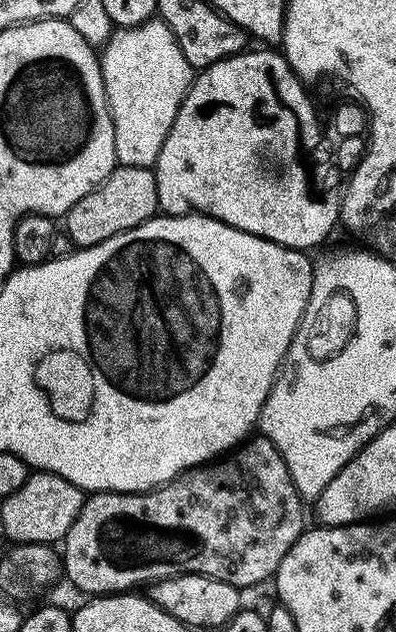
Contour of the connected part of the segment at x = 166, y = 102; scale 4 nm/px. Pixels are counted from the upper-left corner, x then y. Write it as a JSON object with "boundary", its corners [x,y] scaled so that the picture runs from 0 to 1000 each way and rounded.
{"boundary":[[[389,28],[348,44],[308,44],[283,52],[265,82],[253,84],[255,109],[265,125],[265,141],[275,157],[280,187],[290,193],[290,231],[295,233],[295,258],[308,266],[394,267],[402,244],[412,244],[412,231],[442,199],[442,187],[452,187],[452,174],[487,141],[492,109],[462,85],[447,65],[447,52],[407,33]]]}

